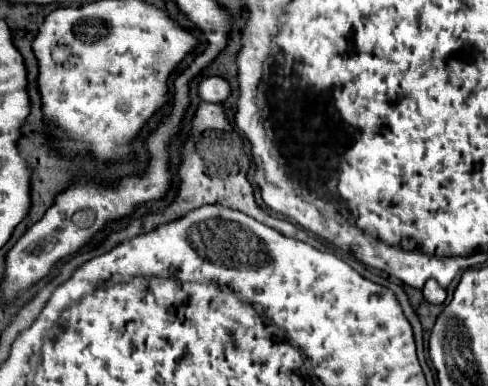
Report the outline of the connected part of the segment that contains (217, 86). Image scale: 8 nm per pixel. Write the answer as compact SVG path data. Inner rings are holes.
M207 76L197 86L197 94L203 102L223 102L229 96L229 92L229 84L219 76Z

